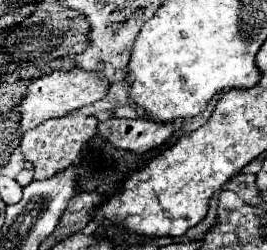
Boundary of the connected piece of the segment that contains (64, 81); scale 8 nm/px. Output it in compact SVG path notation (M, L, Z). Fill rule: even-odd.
M71 69L71 71L55 71L51 75L39 77L35 79L25 97L21 99L21 103L17 105L21 119L19 119L19 127L17 127L17 137L23 137L25 131L41 125L43 121L51 119L51 117L65 117L69 111L91 105L99 99L105 97L107 91L107 83L101 81L99 77L95 77L93 73L87 73L83 69Z

